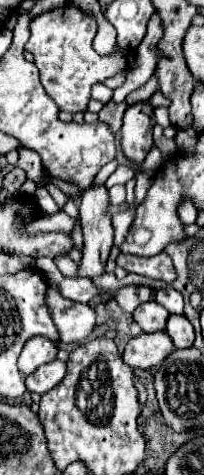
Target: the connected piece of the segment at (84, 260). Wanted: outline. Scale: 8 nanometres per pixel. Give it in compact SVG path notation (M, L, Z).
M105 185L91 187L83 193L79 217L83 227L83 251L77 277L99 277L105 273L105 263L113 247L113 225L107 213L109 193Z

